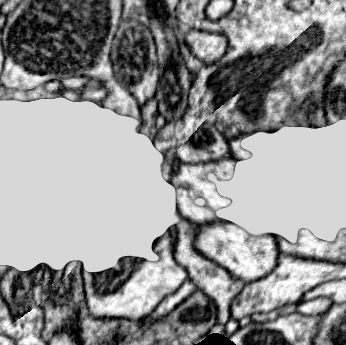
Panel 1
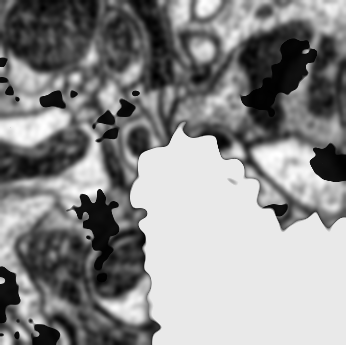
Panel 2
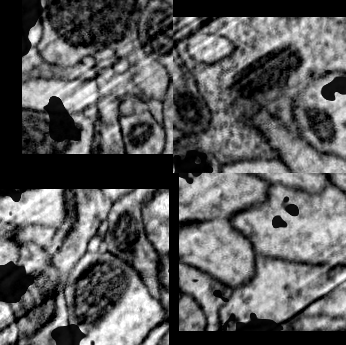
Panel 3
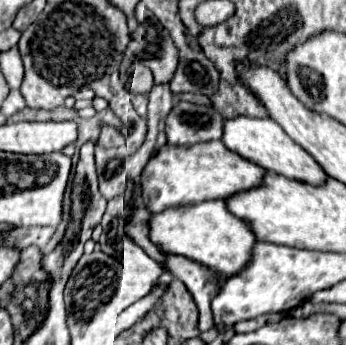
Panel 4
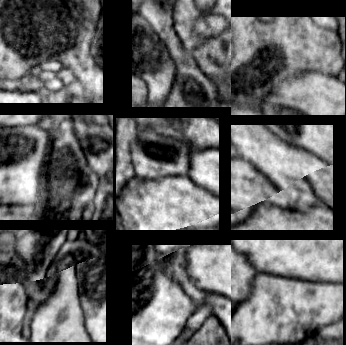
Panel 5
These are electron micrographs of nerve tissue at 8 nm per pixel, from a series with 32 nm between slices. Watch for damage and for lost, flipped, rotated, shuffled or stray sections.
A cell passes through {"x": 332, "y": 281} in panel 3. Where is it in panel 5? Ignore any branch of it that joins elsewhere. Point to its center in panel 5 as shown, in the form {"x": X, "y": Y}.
{"x": 285, "y": 310}

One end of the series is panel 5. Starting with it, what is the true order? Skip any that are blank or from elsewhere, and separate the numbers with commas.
5, 4, 3, 1, 2

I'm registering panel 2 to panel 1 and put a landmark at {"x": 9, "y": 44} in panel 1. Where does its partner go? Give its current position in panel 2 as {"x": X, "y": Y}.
{"x": 6, "y": 32}

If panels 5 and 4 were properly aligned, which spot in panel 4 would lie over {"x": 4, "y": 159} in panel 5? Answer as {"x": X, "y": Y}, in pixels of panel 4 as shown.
{"x": 28, "y": 183}

